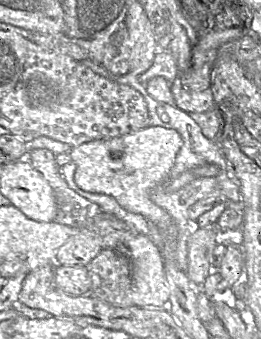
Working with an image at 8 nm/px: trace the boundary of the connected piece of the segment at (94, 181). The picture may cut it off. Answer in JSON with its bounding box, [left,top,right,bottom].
[69,126,182,235]

